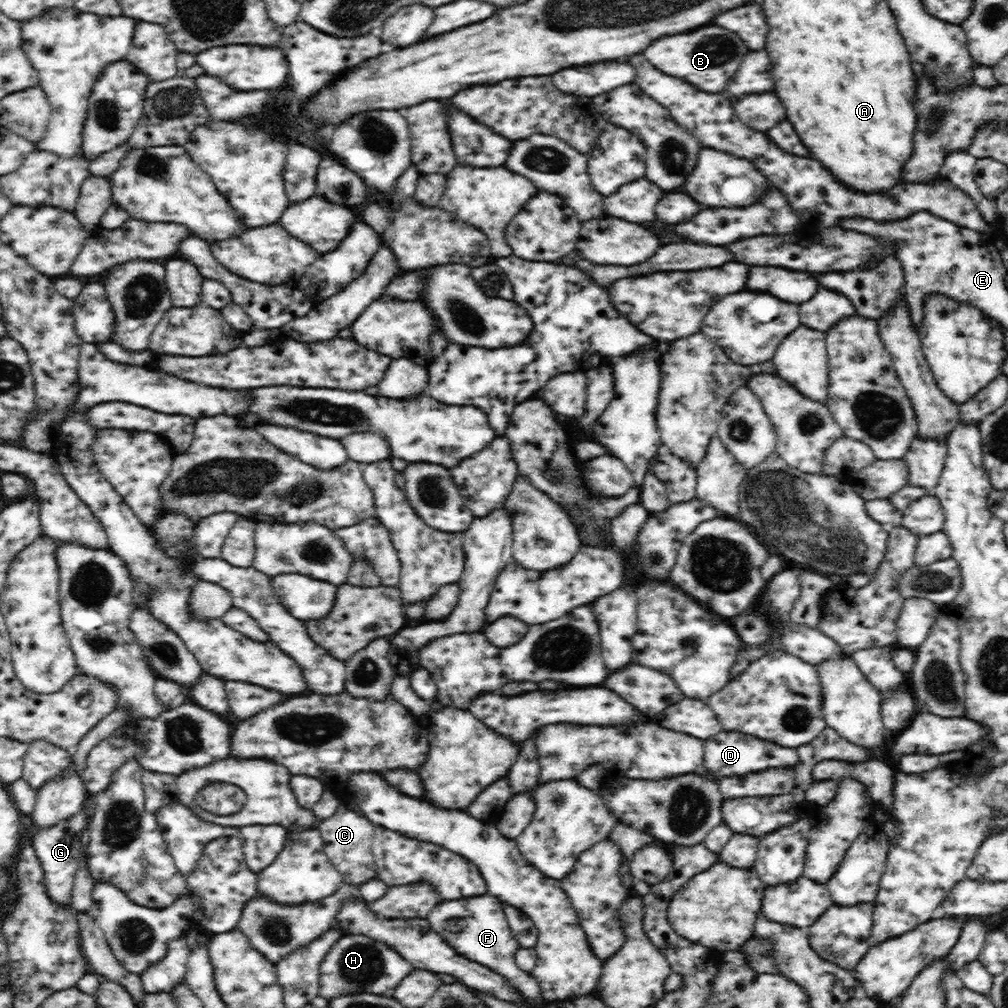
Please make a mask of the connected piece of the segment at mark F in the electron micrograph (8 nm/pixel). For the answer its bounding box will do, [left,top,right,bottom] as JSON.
[426,893,547,1005]

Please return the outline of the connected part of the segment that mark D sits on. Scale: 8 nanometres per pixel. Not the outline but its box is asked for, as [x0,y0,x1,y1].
[704,732,798,776]

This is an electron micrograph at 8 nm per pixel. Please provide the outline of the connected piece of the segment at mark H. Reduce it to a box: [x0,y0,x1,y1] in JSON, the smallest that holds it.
[318,934,414,1000]

